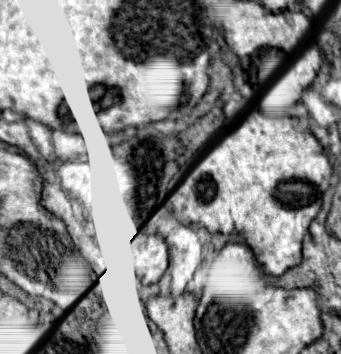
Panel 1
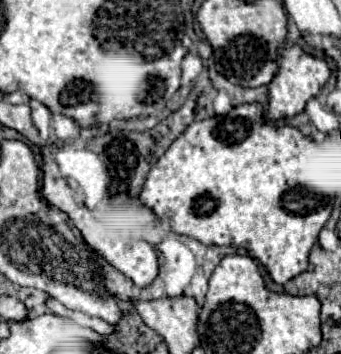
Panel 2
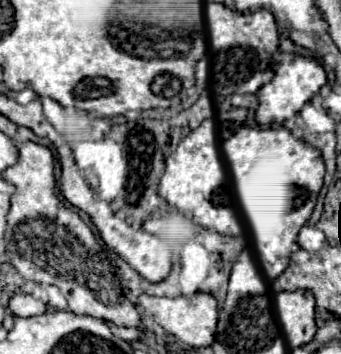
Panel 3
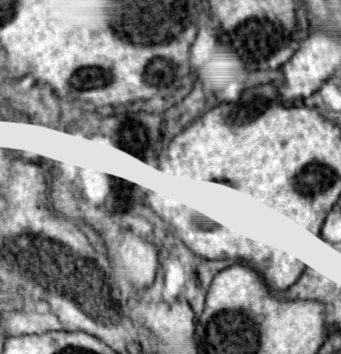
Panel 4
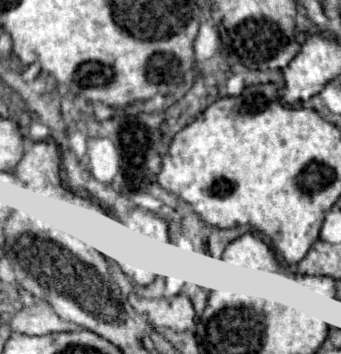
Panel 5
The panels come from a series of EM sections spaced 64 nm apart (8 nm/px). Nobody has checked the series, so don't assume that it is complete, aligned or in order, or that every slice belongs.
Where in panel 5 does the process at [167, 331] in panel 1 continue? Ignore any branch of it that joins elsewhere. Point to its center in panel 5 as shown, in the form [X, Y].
[177, 313]

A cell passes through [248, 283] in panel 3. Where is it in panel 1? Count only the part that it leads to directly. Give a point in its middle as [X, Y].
[237, 325]

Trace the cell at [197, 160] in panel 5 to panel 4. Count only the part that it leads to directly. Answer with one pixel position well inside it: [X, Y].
[242, 164]

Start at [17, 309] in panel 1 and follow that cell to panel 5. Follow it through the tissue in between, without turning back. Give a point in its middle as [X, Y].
[37, 319]

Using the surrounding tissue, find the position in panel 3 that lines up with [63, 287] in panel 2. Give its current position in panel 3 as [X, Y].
[69, 284]

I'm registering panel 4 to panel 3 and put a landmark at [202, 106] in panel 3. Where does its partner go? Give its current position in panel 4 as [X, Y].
[195, 99]

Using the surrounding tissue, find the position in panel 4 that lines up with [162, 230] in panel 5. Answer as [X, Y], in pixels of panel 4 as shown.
[153, 254]

